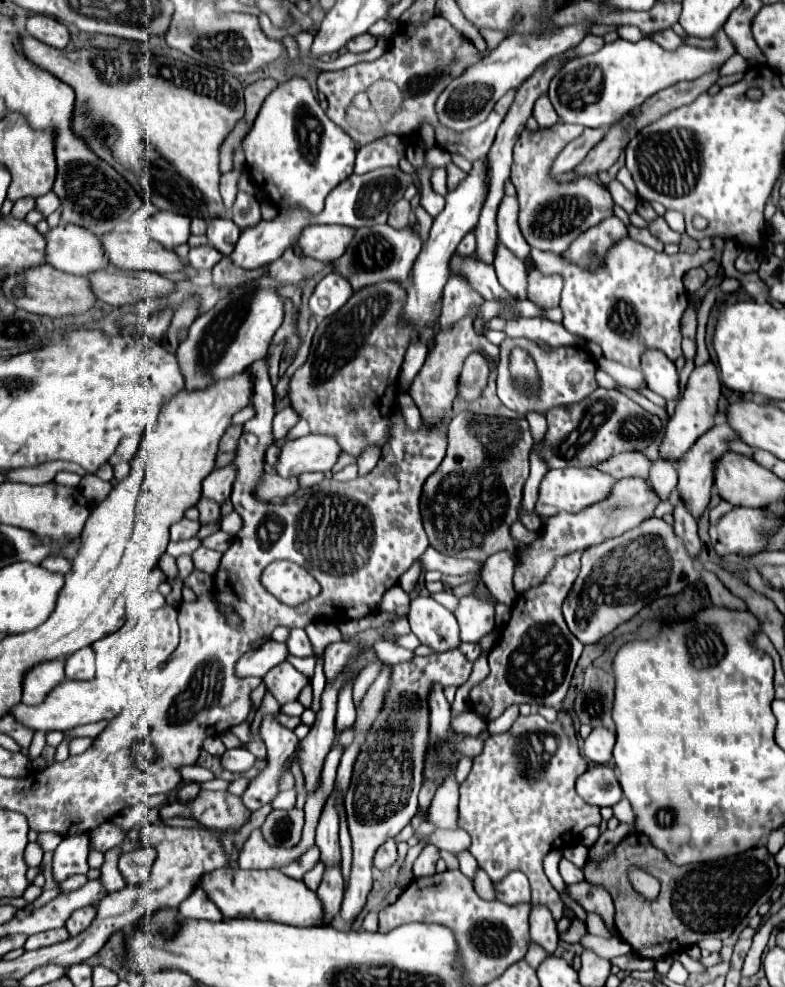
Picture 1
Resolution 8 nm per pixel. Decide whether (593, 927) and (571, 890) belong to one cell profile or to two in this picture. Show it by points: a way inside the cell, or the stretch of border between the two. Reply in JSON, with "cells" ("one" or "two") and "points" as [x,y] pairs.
{"cells":"two","points":[[587,914],[596,913],[596,915],[599,915],[602,918],[604,925],[608,929],[610,929],[610,933],[612,934]]}

